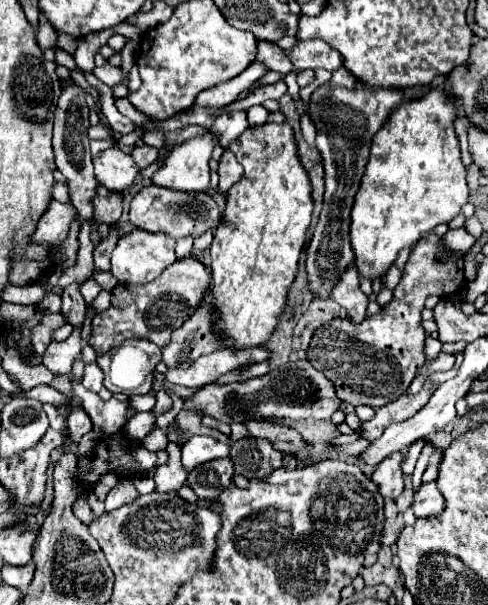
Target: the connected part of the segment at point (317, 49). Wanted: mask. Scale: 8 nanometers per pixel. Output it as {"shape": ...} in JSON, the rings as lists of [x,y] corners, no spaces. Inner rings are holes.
{"shape":[[[298,40],[296,46],[288,50],[288,56],[296,70],[324,68],[328,72],[334,72],[342,66],[342,56],[322,40],[308,40],[308,42]]]}

